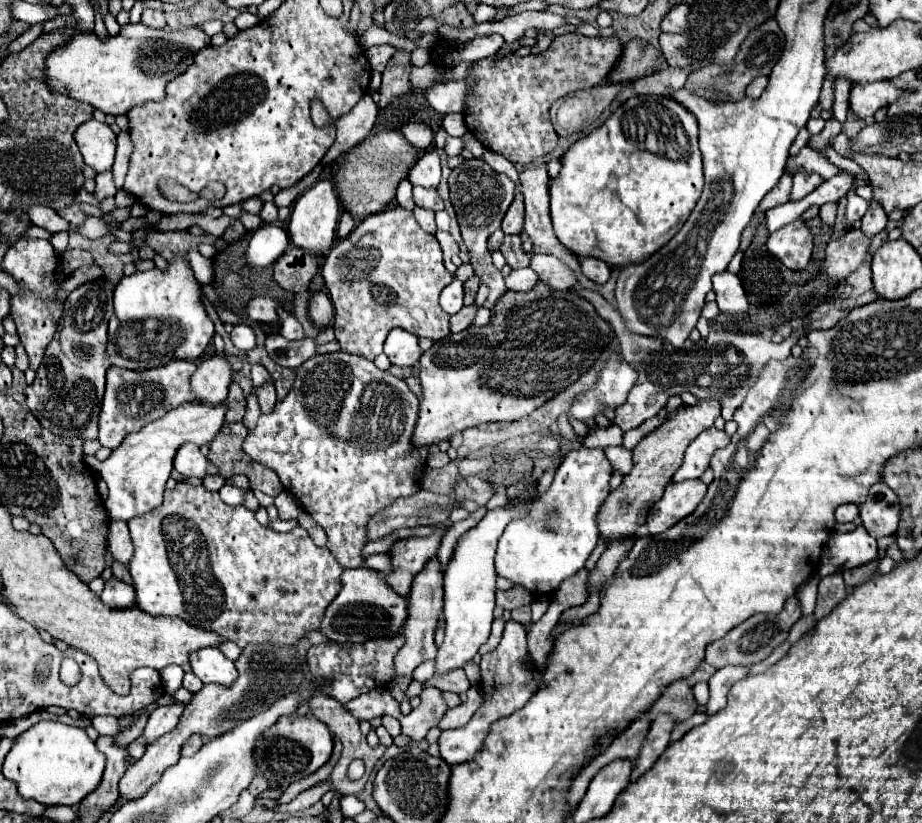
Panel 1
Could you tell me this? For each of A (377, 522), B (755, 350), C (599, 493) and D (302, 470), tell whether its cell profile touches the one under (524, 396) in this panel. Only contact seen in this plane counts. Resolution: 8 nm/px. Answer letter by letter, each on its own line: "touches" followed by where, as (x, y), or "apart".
A: apart
B: touches (595, 310)
C: apart
D: touches (415, 426)

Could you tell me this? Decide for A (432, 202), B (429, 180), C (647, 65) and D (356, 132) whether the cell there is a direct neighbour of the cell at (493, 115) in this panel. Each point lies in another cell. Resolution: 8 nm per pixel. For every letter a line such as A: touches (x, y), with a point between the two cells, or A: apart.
A: apart
B: apart
C: touches (613, 64)
D: apart

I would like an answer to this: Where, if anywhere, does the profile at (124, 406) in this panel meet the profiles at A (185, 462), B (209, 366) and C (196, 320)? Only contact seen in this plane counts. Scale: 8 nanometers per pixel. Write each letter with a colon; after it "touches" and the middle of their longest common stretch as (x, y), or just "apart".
A: apart
B: touches (190, 383)
C: touches (152, 367)

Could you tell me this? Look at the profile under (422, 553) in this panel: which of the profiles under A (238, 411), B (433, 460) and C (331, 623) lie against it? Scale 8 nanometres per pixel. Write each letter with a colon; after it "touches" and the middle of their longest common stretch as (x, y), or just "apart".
A: apart
B: apart
C: touches (391, 588)

